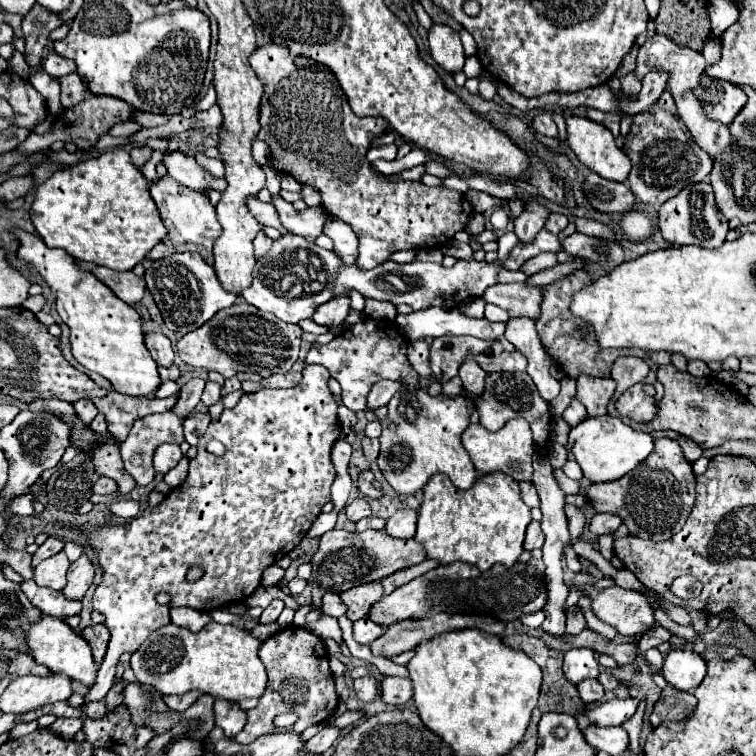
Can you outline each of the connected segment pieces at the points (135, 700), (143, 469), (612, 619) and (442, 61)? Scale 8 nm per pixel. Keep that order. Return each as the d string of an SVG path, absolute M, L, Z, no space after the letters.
M128 683L124 687L124 705L128 707L130 715L132 715L132 723L136 727L148 727L152 729L156 735L162 733L170 733L172 737L186 737L192 741L204 741L208 737L208 733L214 729L214 701L210 695L202 695L192 707L188 707L186 711L178 713L178 711L170 711L168 705L162 701L164 695L160 691L144 691L140 683Z
M170 411L142 417L134 423L126 441L120 445L126 471L136 485L148 485L154 479L152 453L160 443L182 443L182 419Z
M586 573L574 575L574 579L570 581L570 585L582 589L588 597L592 597L592 609L594 609L596 617L602 619L604 623L612 625L612 627L614 627L620 635L624 635L624 637L644 635L644 633L648 633L650 629L654 629L654 625L658 625L650 603L648 603L646 597L644 597L642 593L638 593L638 591L628 591L628 589L622 589L622 587L618 587L618 585L612 585L612 587L608 587L608 589L604 589L604 591L596 591L592 579L590 579Z
M434 23L432 29L428 31L428 47L430 47L432 59L440 67L444 67L450 73L462 71L466 55L464 55L464 49L462 49L460 35L452 27Z

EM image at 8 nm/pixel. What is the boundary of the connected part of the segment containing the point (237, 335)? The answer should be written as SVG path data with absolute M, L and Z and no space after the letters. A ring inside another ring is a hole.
M236 301L232 307L218 311L208 323L180 337L178 355L184 363L196 369L218 371L226 379L244 371L270 377L274 373L286 373L298 359L302 329L274 317L272 313L260 313L246 301Z

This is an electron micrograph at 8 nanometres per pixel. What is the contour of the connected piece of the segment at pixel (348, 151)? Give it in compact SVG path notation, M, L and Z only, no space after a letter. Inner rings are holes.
M268 43L258 47L250 55L250 65L264 85L264 97L260 103L260 133L258 139L266 141L270 147L270 165L280 173L292 175L304 185L312 185L322 193L324 209L346 221L358 241L360 255L356 263L364 269L372 269L388 259L392 251L398 249L422 249L422 247L442 247L452 241L456 231L462 231L470 219L470 203L458 191L446 187L428 187L422 181L398 181L386 183L376 177L374 167L366 161L366 151L370 141L384 133L388 123L380 117L358 117L352 113L348 99L338 85L332 71L320 63L304 57L294 57L286 45Z

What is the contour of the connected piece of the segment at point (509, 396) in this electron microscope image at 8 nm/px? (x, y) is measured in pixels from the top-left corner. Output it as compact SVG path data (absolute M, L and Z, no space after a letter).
M488 373L486 375L486 387L484 393L474 399L476 411L480 415L480 425L488 431L498 431L504 427L510 419L522 417L530 423L534 443L540 451L546 451L550 445L550 427L552 427L552 413L550 403L542 399L536 385L532 383L532 377L528 373Z

